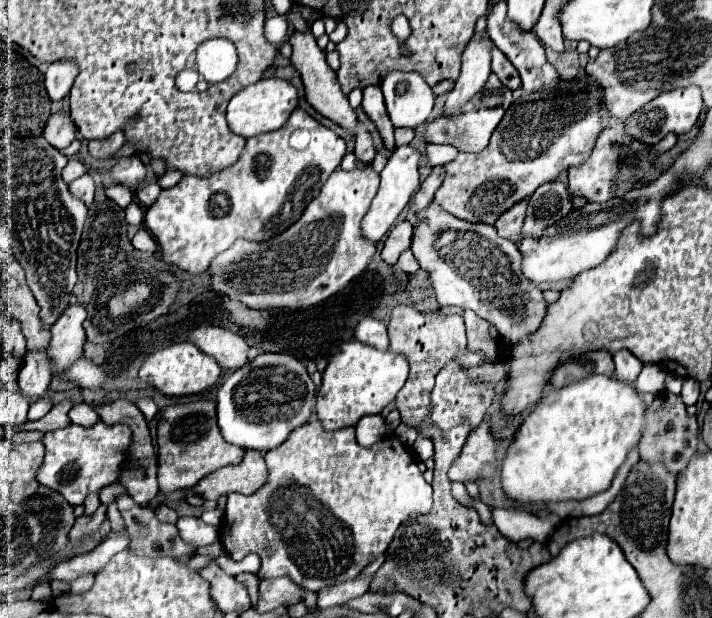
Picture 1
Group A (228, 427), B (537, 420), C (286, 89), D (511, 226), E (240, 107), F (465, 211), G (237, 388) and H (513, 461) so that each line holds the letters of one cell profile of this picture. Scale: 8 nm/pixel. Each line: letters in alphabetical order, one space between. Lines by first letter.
A G
B H
C E
D
F

